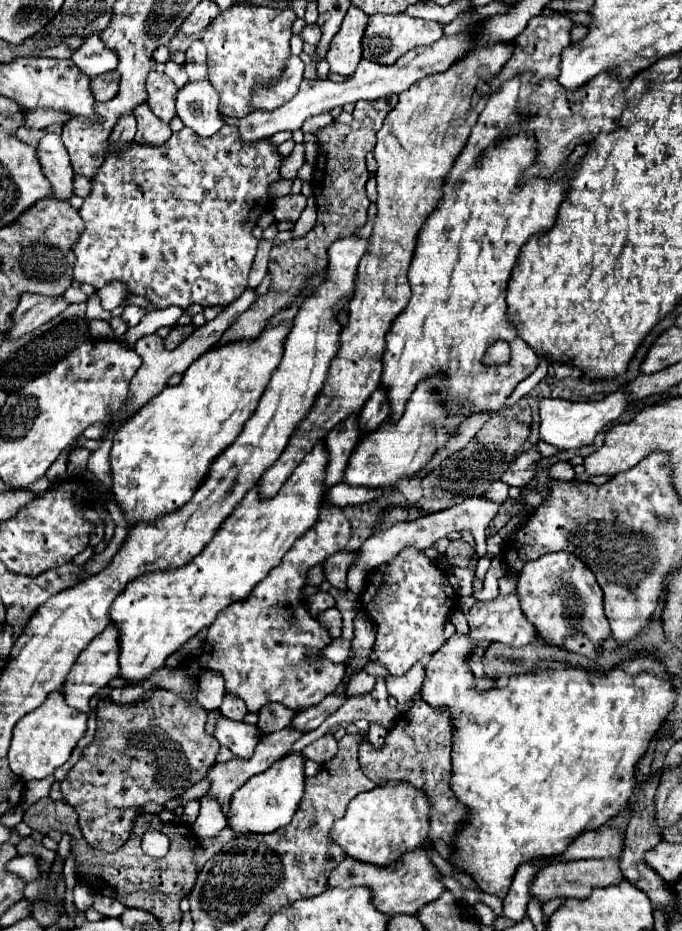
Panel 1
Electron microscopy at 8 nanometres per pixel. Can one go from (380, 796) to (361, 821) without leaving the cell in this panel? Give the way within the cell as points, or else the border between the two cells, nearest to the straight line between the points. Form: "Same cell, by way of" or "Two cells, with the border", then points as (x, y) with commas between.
Same cell, by way of (355, 820)

